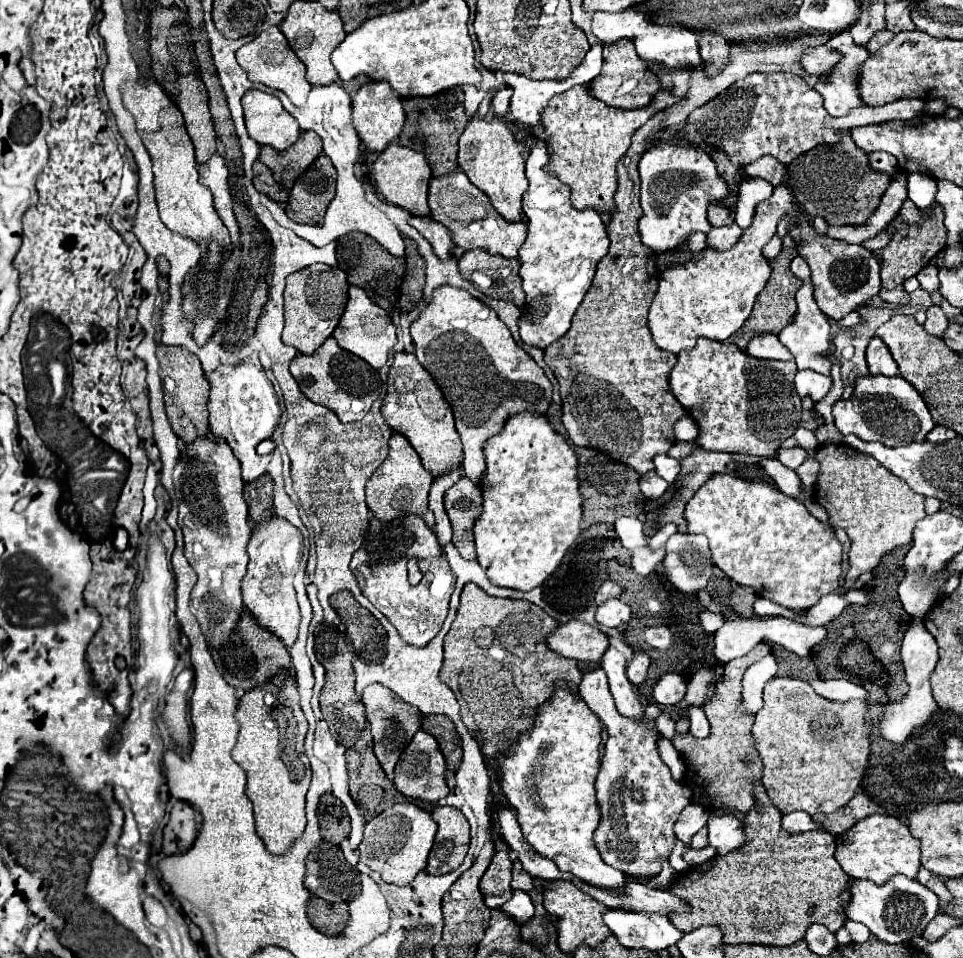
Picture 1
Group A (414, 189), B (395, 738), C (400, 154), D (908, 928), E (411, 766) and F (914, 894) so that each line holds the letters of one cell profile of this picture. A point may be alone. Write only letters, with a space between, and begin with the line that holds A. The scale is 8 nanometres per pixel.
A C
B
D F
E

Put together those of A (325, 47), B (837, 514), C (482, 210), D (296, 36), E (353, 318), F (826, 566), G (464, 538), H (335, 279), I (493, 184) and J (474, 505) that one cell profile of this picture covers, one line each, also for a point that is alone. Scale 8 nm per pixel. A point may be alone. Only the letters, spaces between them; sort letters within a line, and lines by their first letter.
A D
B
C
E
F
G J
H
I

